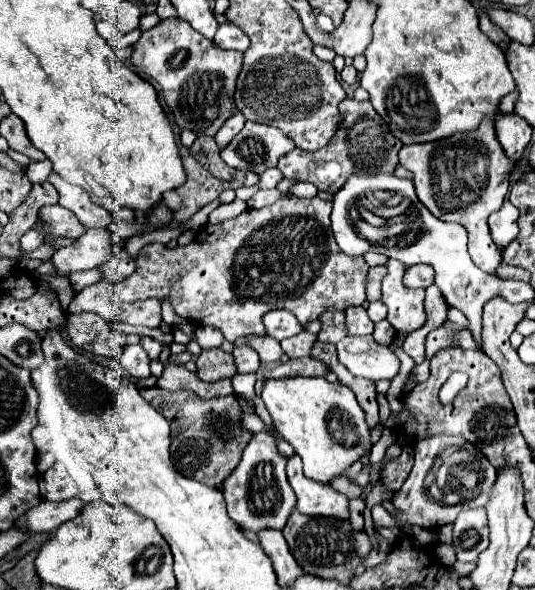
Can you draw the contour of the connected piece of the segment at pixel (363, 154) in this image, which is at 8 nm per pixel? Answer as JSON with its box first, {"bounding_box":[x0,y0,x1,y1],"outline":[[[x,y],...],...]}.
{"bounding_box":[277,98,403,194],"outline":[[[345,98],[339,104],[339,112],[341,112],[339,128],[325,148],[315,152],[295,148],[279,160],[277,168],[283,172],[285,178],[311,182],[317,186],[317,190],[327,190],[329,194],[333,194],[353,172],[367,172],[367,170],[393,172],[395,170],[395,166],[399,164],[397,154],[403,144],[389,132],[389,126],[373,110],[371,102],[357,102],[353,98]]]}

